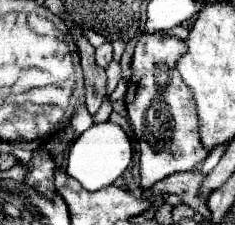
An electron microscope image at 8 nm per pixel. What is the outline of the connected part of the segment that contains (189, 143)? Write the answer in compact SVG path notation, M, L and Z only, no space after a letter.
M142 34L132 56L132 76L128 80L124 102L134 128L134 140L140 146L140 174L144 190L174 172L192 170L210 154L198 138L194 104L190 100L182 102L180 98L184 82L176 70L176 60L182 56L182 50L186 50L184 42L174 36Z

